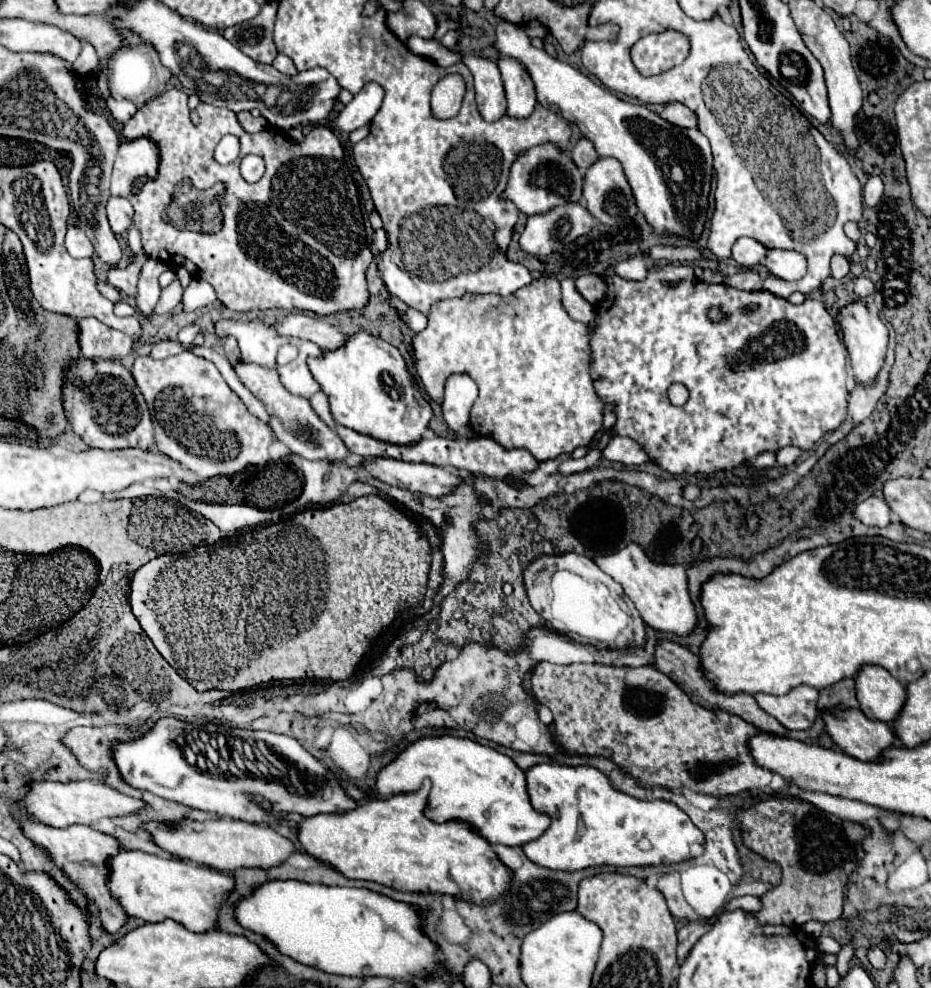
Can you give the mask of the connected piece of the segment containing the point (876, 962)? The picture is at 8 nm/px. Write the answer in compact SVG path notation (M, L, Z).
M876 945L868 949L868 961L872 963L874 969L884 969L884 967L886 967L886 955L884 955L884 951L882 951L880 947L876 947Z

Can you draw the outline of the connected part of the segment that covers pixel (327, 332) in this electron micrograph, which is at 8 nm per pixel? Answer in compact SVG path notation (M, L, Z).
M288 313L276 321L278 335L308 339L322 349L336 349L344 343L346 333L340 327L328 325L324 319L308 317L304 313Z

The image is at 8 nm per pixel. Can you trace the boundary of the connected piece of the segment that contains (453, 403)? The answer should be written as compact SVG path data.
M452 375L446 383L444 389L444 421L448 427L462 435L462 437L472 437L472 429L468 429L468 415L470 407L478 397L478 387L468 375Z

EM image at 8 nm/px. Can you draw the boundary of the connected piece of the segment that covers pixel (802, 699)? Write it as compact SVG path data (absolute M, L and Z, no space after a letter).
M798 685L786 695L754 695L756 703L772 717L776 717L786 729L806 731L818 717L818 691L810 685Z

